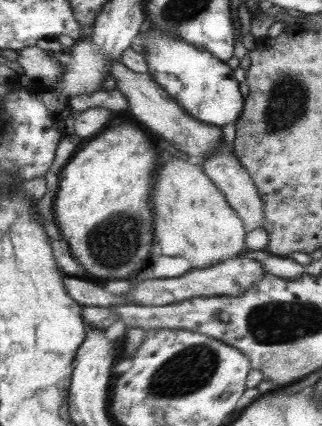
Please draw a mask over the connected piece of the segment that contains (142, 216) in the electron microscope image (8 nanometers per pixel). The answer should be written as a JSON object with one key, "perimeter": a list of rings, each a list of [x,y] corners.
{"perimeter":[[[122,123],[118,127],[107,126],[88,147],[80,153],[72,153],[70,161],[60,168],[57,175],[57,192],[52,199],[52,209],[61,239],[66,241],[72,259],[86,271],[87,277],[105,282],[112,279],[132,280],[150,265],[146,257],[152,247],[152,171],[158,157],[152,141],[144,133]]]}

